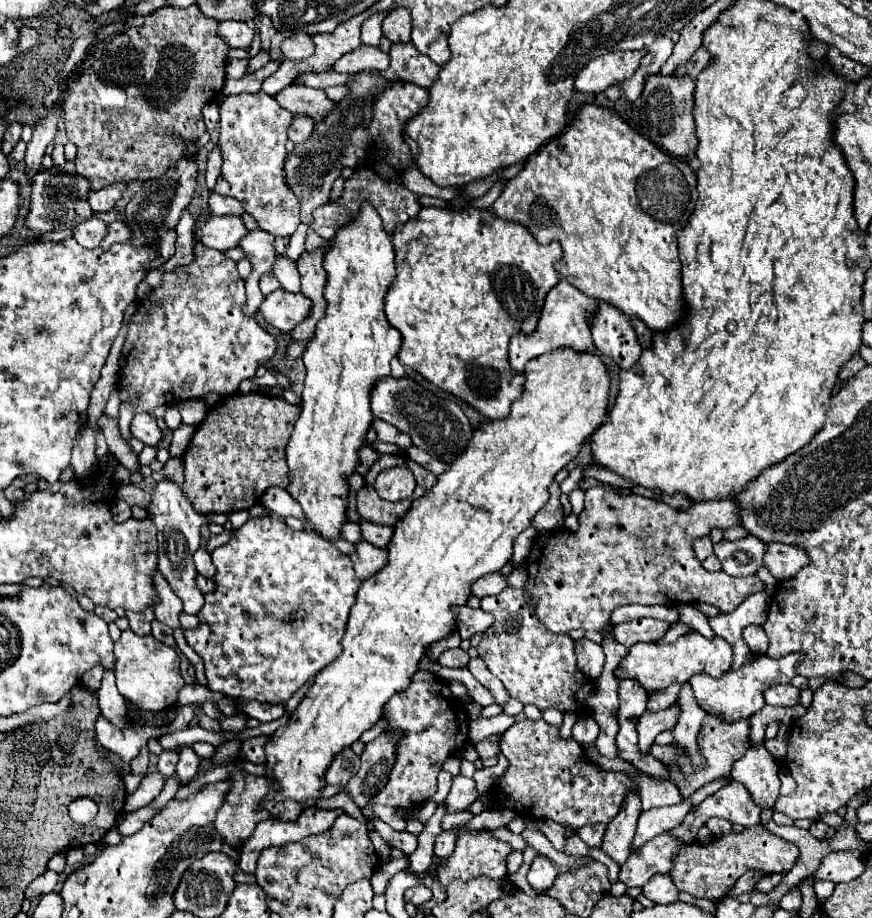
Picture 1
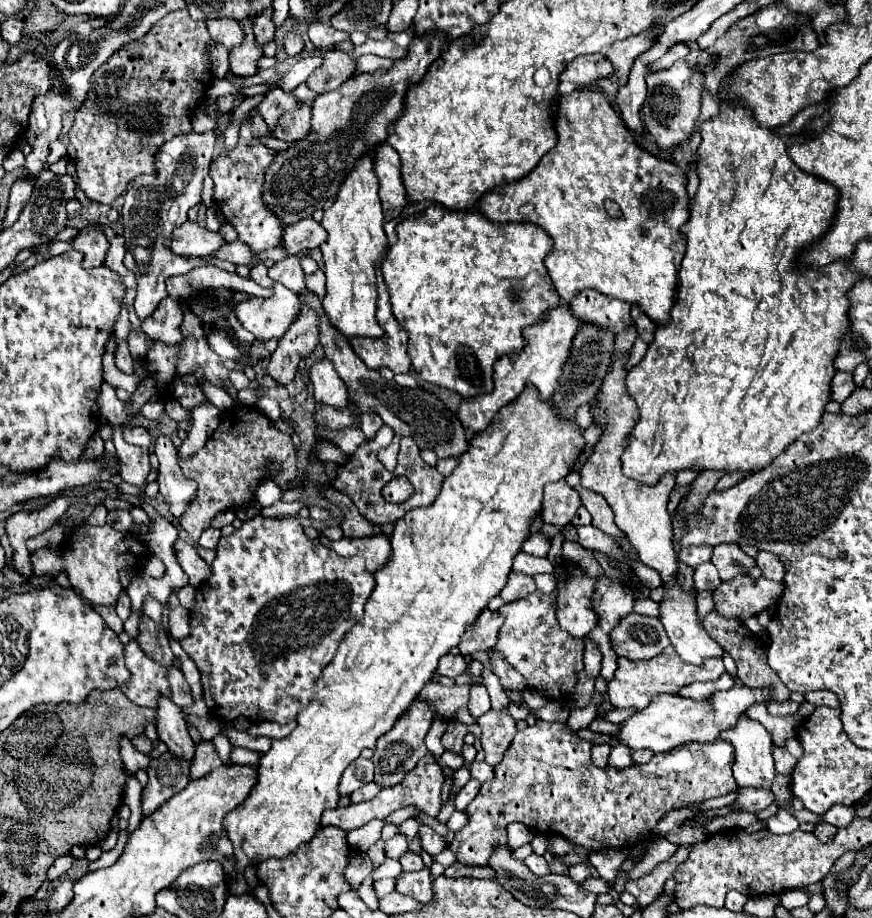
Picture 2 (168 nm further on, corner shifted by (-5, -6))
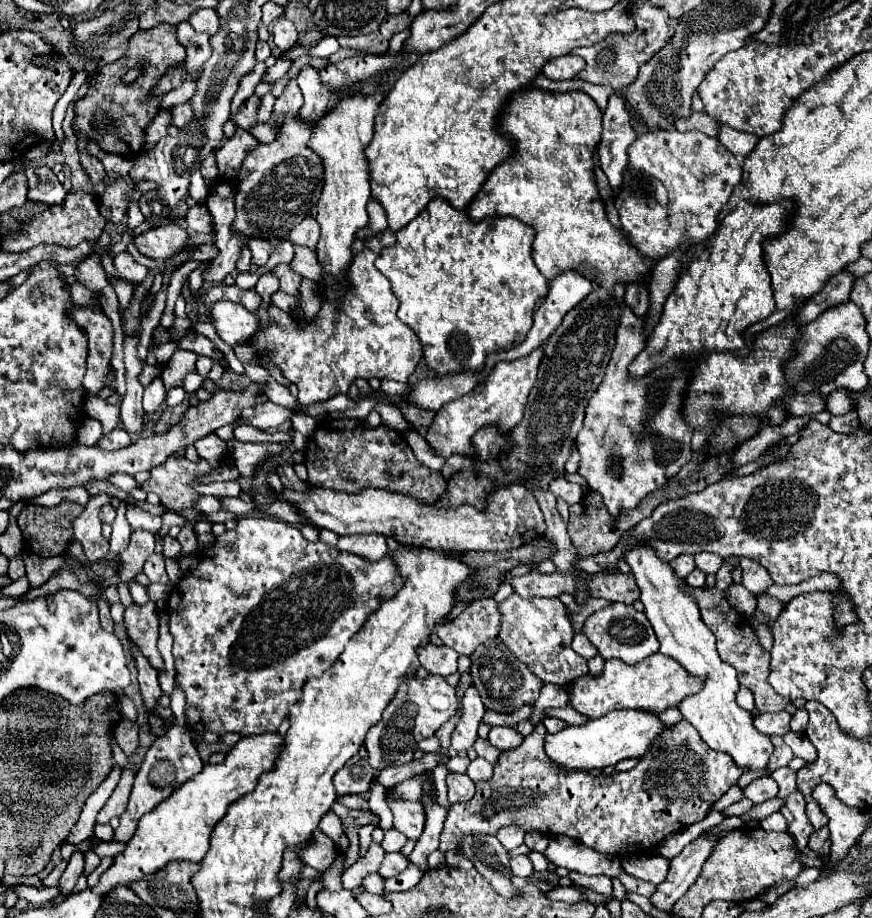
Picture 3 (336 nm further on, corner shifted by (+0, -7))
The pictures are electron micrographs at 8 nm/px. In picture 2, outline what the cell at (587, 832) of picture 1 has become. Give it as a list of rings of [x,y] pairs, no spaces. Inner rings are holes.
[[[577,864],[576,867],[572,866],[568,868],[568,875],[575,881],[575,882],[582,882],[588,876],[590,876],[590,868],[591,864]]]

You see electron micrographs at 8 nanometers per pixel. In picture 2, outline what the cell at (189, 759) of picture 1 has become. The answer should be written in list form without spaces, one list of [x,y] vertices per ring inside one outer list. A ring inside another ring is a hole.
[[[160,698],[156,706],[156,732],[168,750],[178,758],[194,758],[194,742],[188,736],[182,708],[178,708],[170,698]]]

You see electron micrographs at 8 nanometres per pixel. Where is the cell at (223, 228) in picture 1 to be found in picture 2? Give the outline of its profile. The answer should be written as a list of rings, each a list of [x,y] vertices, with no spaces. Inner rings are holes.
[[[186,220],[182,226],[172,230],[172,240],[170,240],[170,250],[176,250],[180,256],[204,256],[212,254],[218,250],[222,244],[222,236],[218,232],[210,232],[196,222]]]

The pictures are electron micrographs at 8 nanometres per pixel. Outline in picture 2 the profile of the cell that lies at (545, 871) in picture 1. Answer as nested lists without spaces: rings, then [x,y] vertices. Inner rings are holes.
[[[530,854],[530,856],[524,860],[524,864],[528,866],[528,870],[530,870],[534,876],[546,876],[546,874],[550,872],[548,862],[546,862],[546,858],[544,858],[544,856]]]

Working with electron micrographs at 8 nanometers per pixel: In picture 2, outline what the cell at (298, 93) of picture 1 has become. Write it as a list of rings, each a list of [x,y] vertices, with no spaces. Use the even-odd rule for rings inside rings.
[[[274,88],[264,94],[264,100],[256,106],[256,110],[260,110],[260,116],[264,118],[264,122],[268,122],[268,126],[272,126],[272,130],[274,130],[278,116],[288,110],[294,110],[296,106],[300,106],[300,102],[292,94],[280,90],[280,88]]]

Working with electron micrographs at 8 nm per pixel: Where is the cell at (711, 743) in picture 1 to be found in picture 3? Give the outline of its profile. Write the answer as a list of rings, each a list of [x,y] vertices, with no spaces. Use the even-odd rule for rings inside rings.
[[[543,723],[535,725],[533,733],[523,737],[523,743],[513,749],[499,751],[499,759],[495,763],[493,777],[487,781],[477,783],[477,793],[467,803],[455,803],[451,805],[445,827],[441,833],[441,849],[443,853],[449,849],[459,849],[465,835],[495,835],[501,827],[507,825],[519,825],[527,831],[541,831],[545,835],[567,835],[585,847],[591,847],[599,853],[605,853],[610,857],[624,857],[625,855],[641,855],[654,850],[667,835],[673,831],[669,829],[681,829],[685,825],[693,825],[707,817],[711,805],[727,793],[729,787],[737,783],[737,779],[745,773],[743,769],[735,767],[733,759],[727,753],[717,753],[709,749],[701,739],[679,739],[675,733],[673,739],[667,739],[663,743],[665,733],[661,735],[661,749],[659,739],[655,741],[655,747],[639,759],[639,765],[625,773],[611,773],[611,775],[599,775],[593,777],[589,771],[575,771],[575,769],[563,769],[553,761],[547,761],[545,755],[545,735],[547,729]]]

